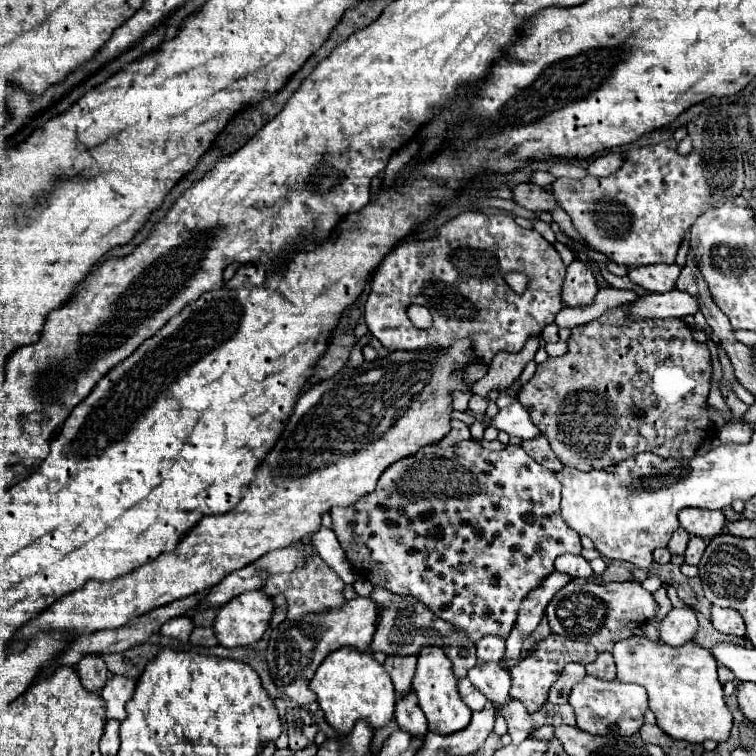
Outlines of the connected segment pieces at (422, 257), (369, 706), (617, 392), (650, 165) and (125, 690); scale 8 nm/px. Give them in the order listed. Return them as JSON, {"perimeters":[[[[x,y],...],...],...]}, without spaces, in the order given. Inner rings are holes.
{"perimeters":[[[[465,211],[465,213],[459,213],[455,219],[449,219],[445,225],[441,225],[437,229],[437,233],[425,241],[411,241],[411,243],[401,243],[397,245],[383,261],[381,265],[377,267],[375,275],[373,275],[373,283],[371,283],[371,293],[369,293],[369,299],[365,303],[365,323],[371,331],[373,337],[377,337],[381,341],[381,345],[389,351],[425,351],[425,349],[449,349],[457,339],[469,339],[471,341],[471,349],[473,349],[473,359],[471,363],[483,363],[483,365],[489,365],[491,359],[499,353],[499,351],[507,351],[507,353],[519,353],[523,349],[523,345],[533,339],[533,337],[539,337],[541,335],[541,329],[549,323],[553,323],[555,315],[563,309],[563,303],[561,303],[561,283],[563,283],[563,277],[565,277],[565,265],[559,257],[559,253],[555,251],[555,247],[551,243],[547,243],[535,229],[523,229],[519,227],[511,215],[505,215],[505,213],[499,213],[499,215],[487,215],[487,213],[477,213],[477,211]],[[511,271],[521,271],[527,275],[527,289],[523,295],[517,295],[513,289],[509,289],[507,281],[505,281],[505,275],[511,273]],[[409,305],[423,305],[431,311],[433,315],[433,325],[429,329],[417,329],[409,317],[407,317],[407,307]]],[[[337,649],[319,665],[309,687],[317,695],[317,703],[325,713],[327,723],[339,737],[347,737],[357,721],[367,721],[373,731],[385,727],[395,715],[395,691],[387,671],[373,659],[371,653],[359,649]]],[[[615,307],[611,311],[607,311],[605,315],[601,315],[599,319],[575,327],[571,329],[571,339],[569,339],[569,351],[563,357],[549,357],[545,363],[537,365],[537,373],[523,383],[517,399],[519,403],[527,409],[527,413],[531,415],[531,421],[541,429],[541,433],[549,439],[551,449],[555,451],[555,455],[559,457],[559,461],[567,467],[575,467],[579,471],[591,471],[591,469],[605,469],[609,465],[615,465],[619,461],[625,461],[637,453],[645,453],[651,451],[659,457],[695,457],[697,447],[701,445],[703,439],[713,437],[713,427],[709,425],[707,413],[705,413],[705,405],[707,405],[707,395],[709,395],[709,379],[711,379],[711,353],[707,349],[705,343],[697,343],[691,335],[691,329],[681,321],[681,319],[649,319],[649,321],[627,321],[623,317],[623,307]],[[647,419],[647,437],[641,433],[641,427],[645,425]]],[[[667,139],[657,145],[645,145],[623,151],[623,165],[615,173],[611,173],[605,179],[599,177],[585,177],[581,181],[559,177],[551,191],[561,205],[561,209],[571,217],[573,227],[581,235],[583,243],[603,253],[609,261],[627,265],[627,267],[639,267],[639,265],[653,265],[653,263],[673,263],[677,249],[693,225],[695,217],[705,213],[707,209],[713,209],[713,201],[709,195],[709,183],[703,175],[703,159],[693,149],[687,155],[677,153],[677,141]]],[[[111,677],[109,683],[99,691],[105,701],[105,719],[123,721],[127,717],[125,703],[131,699],[135,691],[135,681],[127,677]]]]}

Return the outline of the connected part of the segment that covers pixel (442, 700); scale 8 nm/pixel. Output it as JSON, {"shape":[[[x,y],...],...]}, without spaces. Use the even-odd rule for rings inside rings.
{"shape":[[[425,647],[419,653],[417,659],[417,669],[413,677],[413,691],[419,699],[419,707],[427,717],[429,731],[439,733],[439,735],[451,735],[461,729],[465,729],[471,721],[471,709],[461,701],[457,693],[457,679],[453,675],[451,661],[443,655],[439,647]]]}

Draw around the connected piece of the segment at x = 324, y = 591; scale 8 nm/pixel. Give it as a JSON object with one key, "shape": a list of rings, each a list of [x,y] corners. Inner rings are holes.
{"shape":[[[311,551],[305,557],[305,565],[293,569],[291,573],[269,573],[263,579],[263,591],[267,597],[277,597],[285,595],[287,599],[287,619],[289,621],[299,621],[299,617],[305,617],[307,613],[321,613],[321,611],[331,611],[331,609],[341,609],[345,605],[345,595],[343,595],[343,579],[319,557],[317,551]]]}

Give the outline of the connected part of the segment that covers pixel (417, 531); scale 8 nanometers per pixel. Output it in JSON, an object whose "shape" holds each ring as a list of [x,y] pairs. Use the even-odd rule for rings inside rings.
{"shape":[[[461,441],[447,449],[441,449],[439,445],[425,445],[423,449],[419,449],[419,453],[405,457],[403,461],[397,461],[395,465],[389,465],[379,477],[375,491],[363,495],[359,501],[355,501],[349,507],[331,509],[331,517],[333,517],[331,529],[335,531],[349,563],[353,565],[355,573],[361,579],[367,579],[373,585],[383,587],[391,593],[411,595],[423,601],[437,617],[443,617],[443,621],[463,629],[463,633],[467,633],[467,637],[471,637],[471,641],[477,643],[481,637],[487,637],[487,635],[497,635],[497,637],[507,639],[519,617],[521,601],[533,589],[537,589],[551,571],[555,571],[553,567],[555,559],[563,553],[575,553],[575,555],[581,553],[583,547],[581,547],[579,535],[571,527],[567,527],[567,523],[561,519],[559,499],[561,499],[561,485],[559,485],[559,479],[555,477],[555,471],[543,469],[543,465],[535,463],[519,445],[507,445],[503,451],[487,451],[475,441]],[[469,463],[473,463],[473,471],[467,467]]]}

